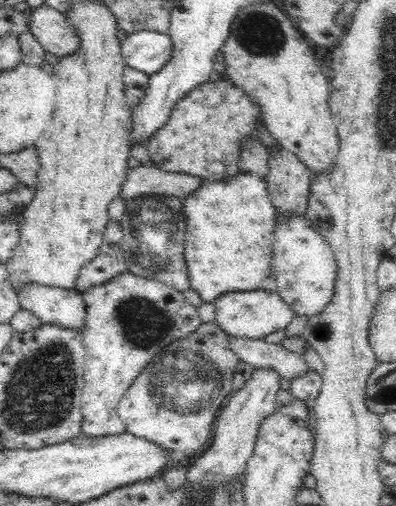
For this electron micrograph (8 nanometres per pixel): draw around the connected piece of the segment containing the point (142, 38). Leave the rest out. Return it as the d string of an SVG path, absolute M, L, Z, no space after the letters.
M144 29L127 35L121 42L121 55L130 68L151 75L168 62L172 47L168 33Z

